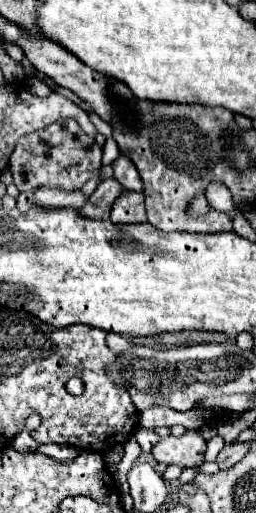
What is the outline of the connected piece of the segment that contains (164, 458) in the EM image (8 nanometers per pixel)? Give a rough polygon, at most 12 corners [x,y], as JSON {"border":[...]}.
{"border":[[195,430],[163,438],[151,450],[161,464],[197,468],[205,440]]}

